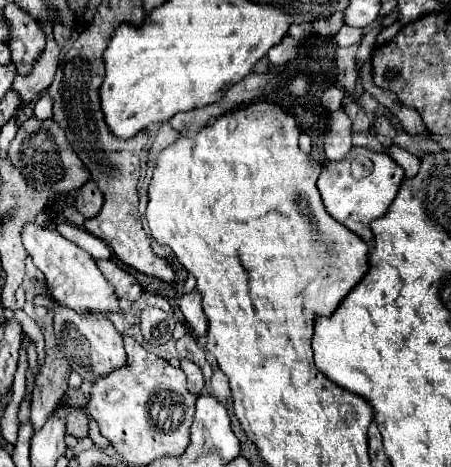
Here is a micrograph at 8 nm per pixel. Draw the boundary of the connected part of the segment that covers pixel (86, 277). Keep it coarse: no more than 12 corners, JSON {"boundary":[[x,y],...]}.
{"boundary":[[55,229],[23,245],[49,295],[77,313],[121,313],[95,259]]}

